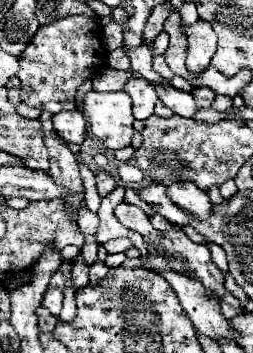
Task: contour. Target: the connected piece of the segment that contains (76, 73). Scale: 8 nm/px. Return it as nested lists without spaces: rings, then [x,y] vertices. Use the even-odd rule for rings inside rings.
[[[66,16],[60,18],[56,22],[50,24],[42,24],[38,28],[38,32],[34,34],[34,38],[30,40],[30,44],[24,48],[24,52],[18,56],[20,62],[20,70],[18,70],[18,78],[20,78],[20,100],[28,106],[46,110],[50,114],[58,114],[62,110],[74,110],[76,108],[76,90],[84,80],[90,80],[92,76],[96,76],[98,72],[104,70],[106,66],[106,48],[100,36],[100,26],[98,20],[92,18],[84,18],[84,16]]]

